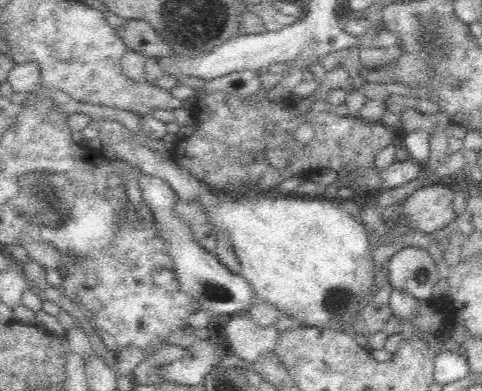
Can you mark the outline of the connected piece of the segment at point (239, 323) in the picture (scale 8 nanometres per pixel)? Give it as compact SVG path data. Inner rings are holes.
M245 313L235 315L225 326L229 353L239 358L239 364L250 366L266 353L274 353L278 345L278 331L274 326L260 328Z

